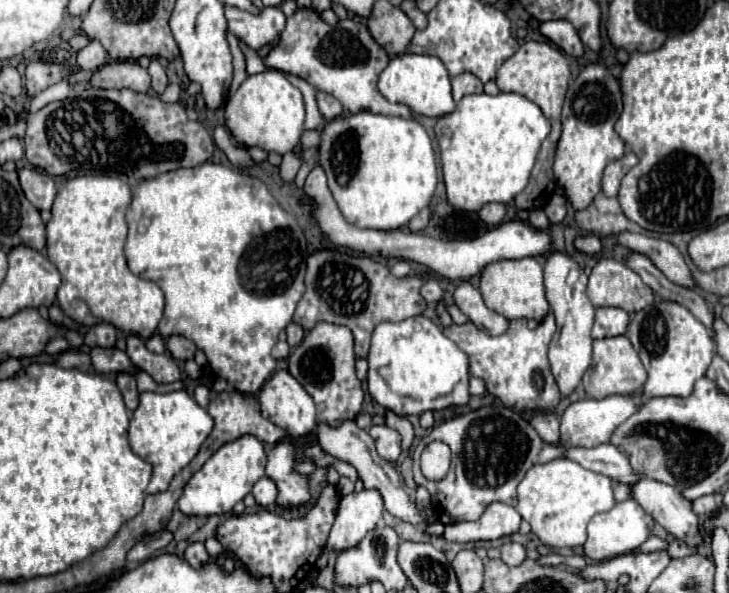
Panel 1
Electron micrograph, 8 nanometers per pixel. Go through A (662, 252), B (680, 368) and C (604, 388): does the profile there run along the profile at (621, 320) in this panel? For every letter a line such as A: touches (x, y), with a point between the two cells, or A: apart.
A: apart
B: touches (627, 324)
C: touches (609, 336)

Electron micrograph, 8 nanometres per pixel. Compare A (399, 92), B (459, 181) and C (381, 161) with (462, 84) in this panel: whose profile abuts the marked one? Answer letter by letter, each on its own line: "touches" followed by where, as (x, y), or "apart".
A: touches (451, 91)
B: touches (469, 94)
C: apart

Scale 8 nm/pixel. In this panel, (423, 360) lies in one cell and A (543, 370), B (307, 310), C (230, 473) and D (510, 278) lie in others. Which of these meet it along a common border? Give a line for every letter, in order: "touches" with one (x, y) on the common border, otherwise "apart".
A: touches (458, 348)
B: touches (389, 321)
C: apart
D: apart

